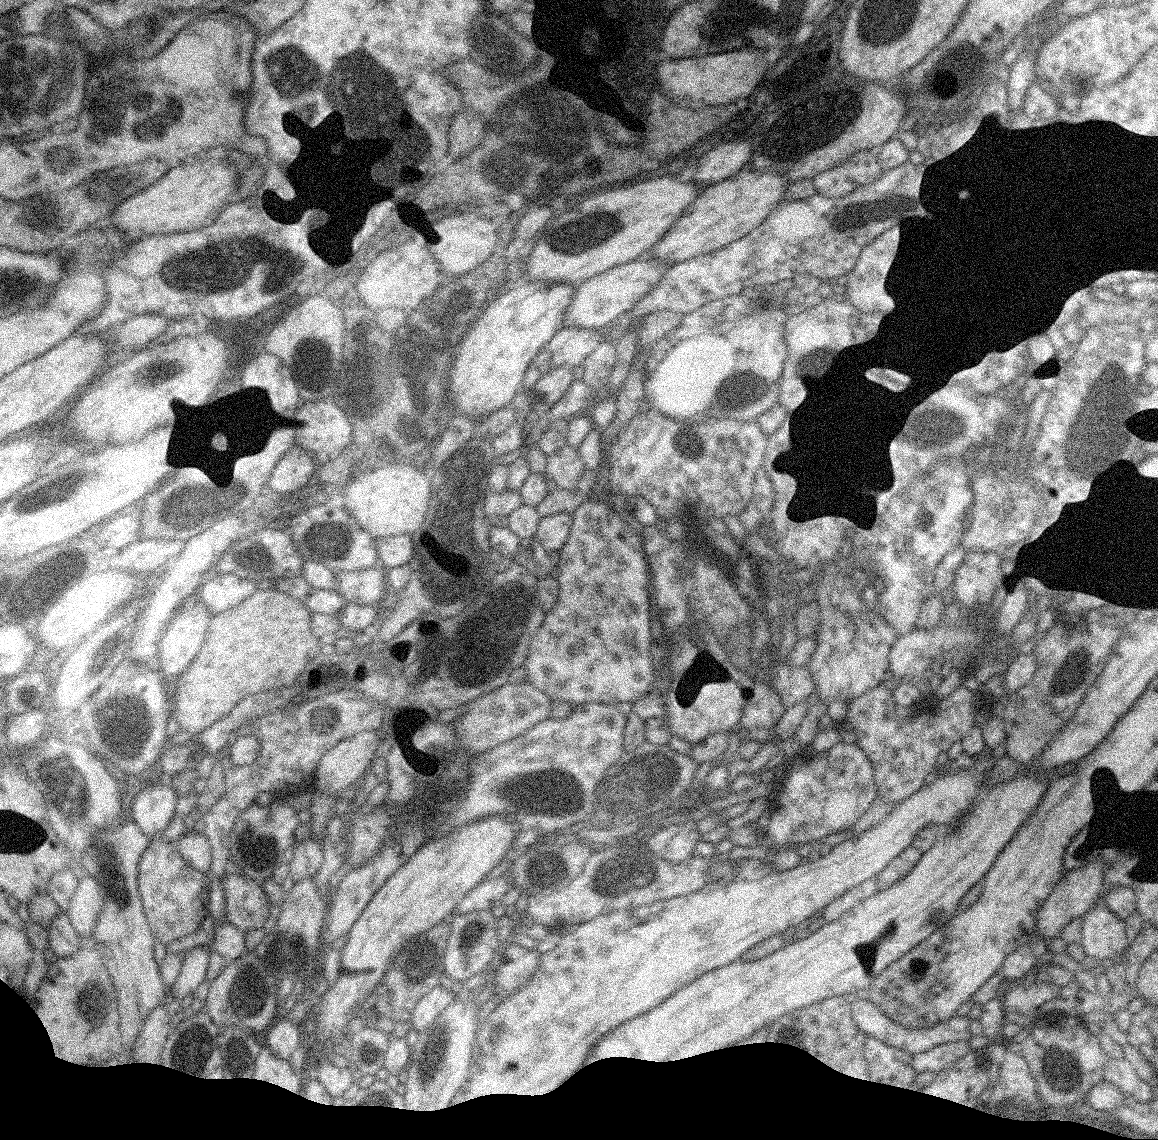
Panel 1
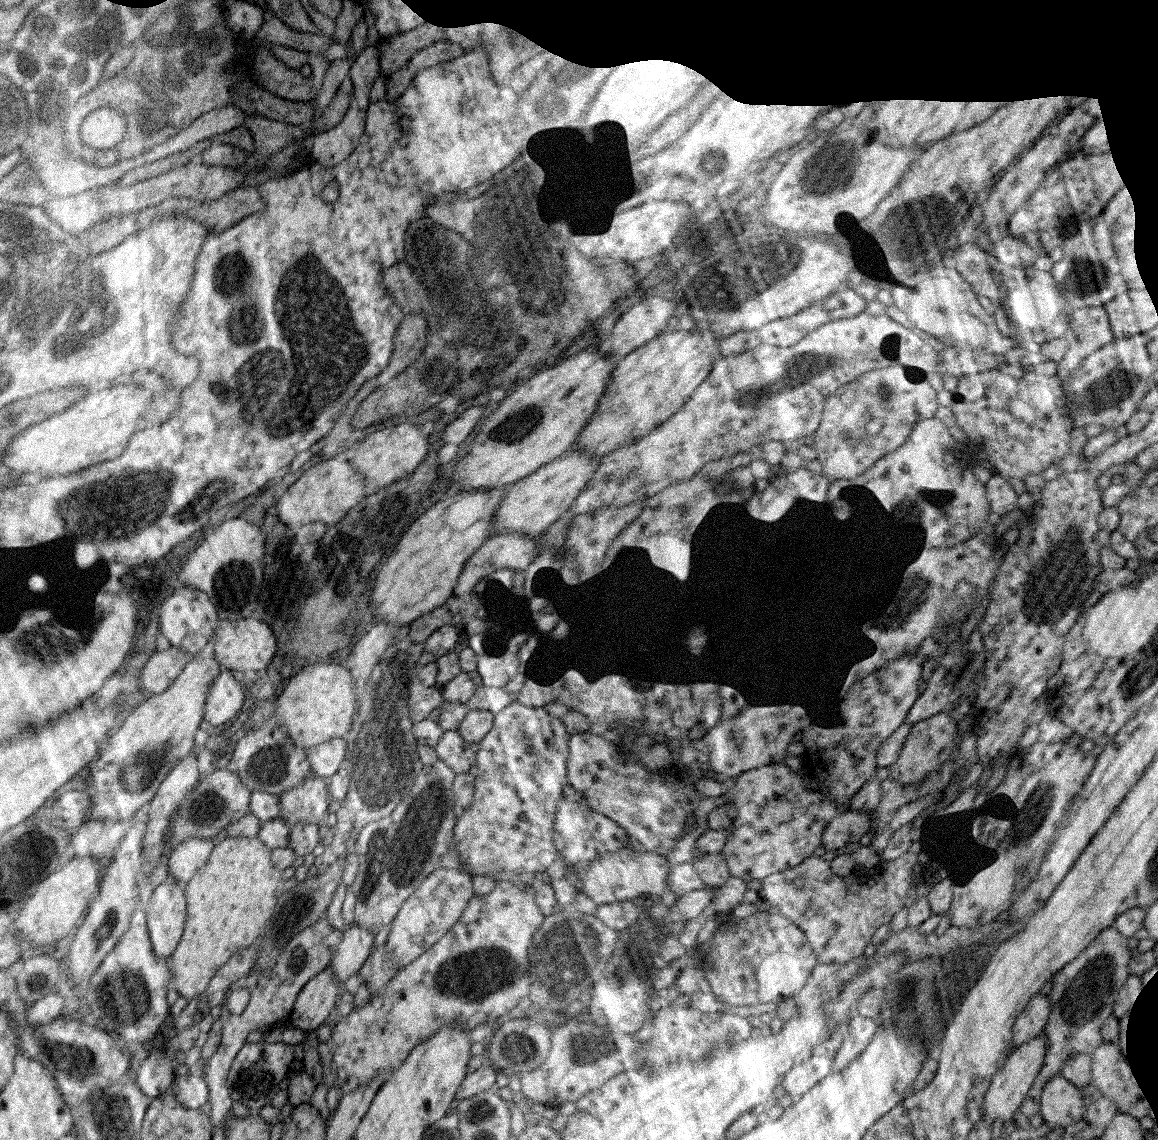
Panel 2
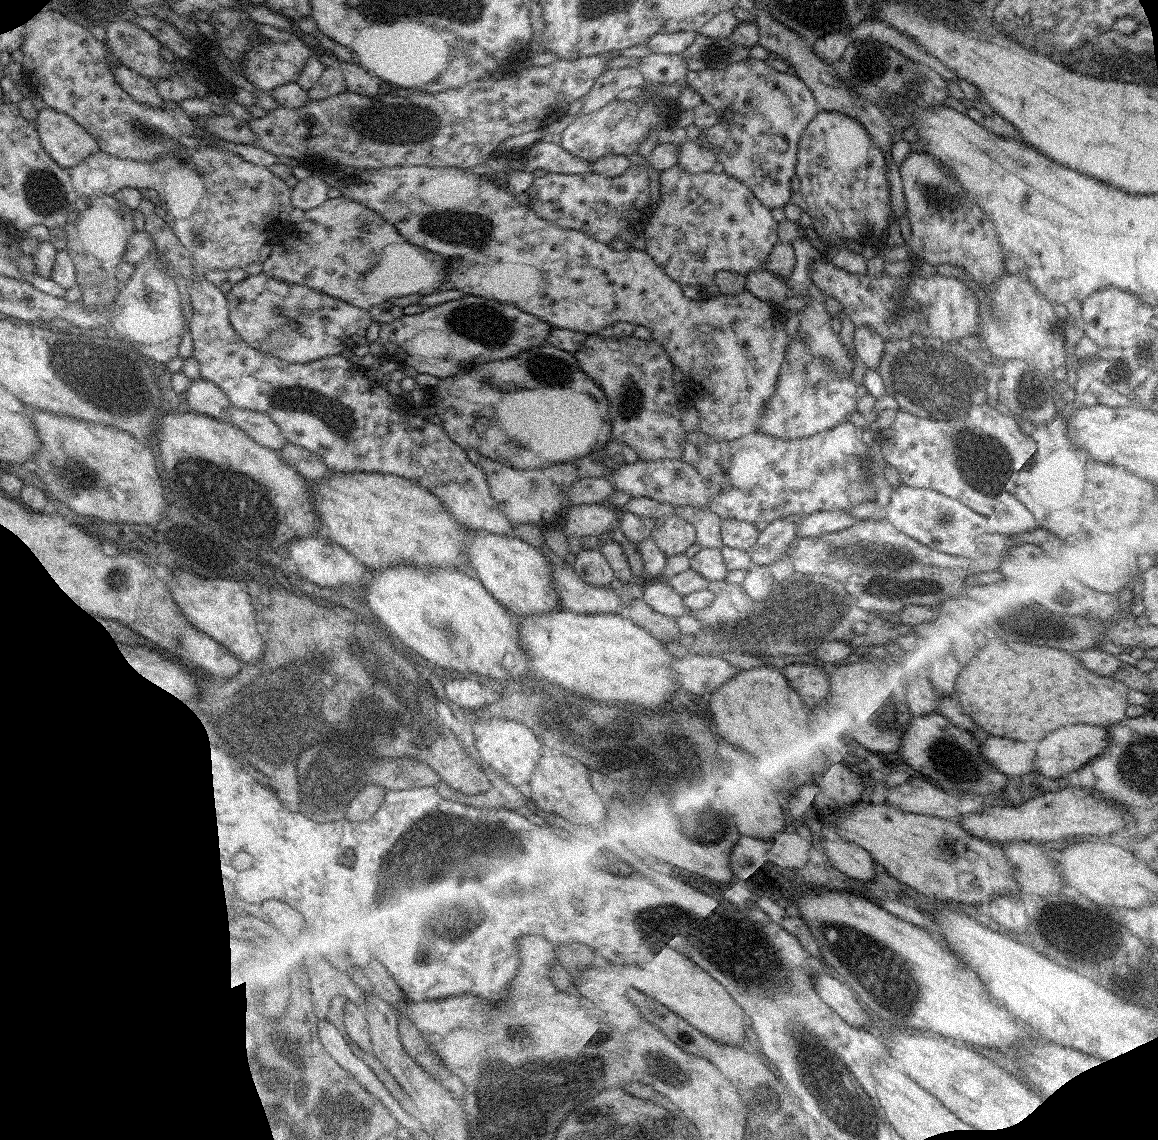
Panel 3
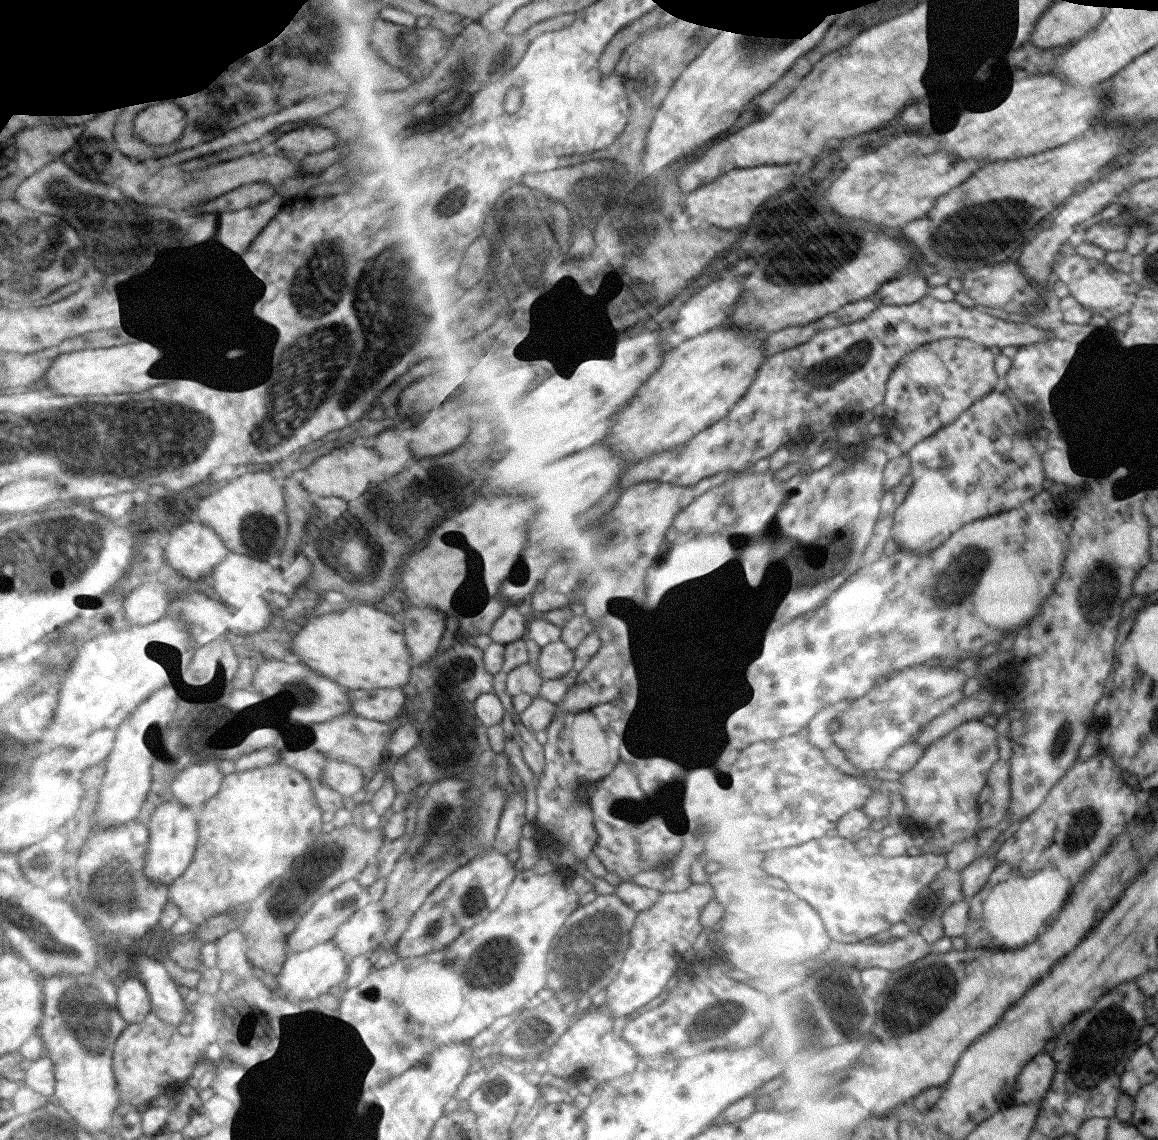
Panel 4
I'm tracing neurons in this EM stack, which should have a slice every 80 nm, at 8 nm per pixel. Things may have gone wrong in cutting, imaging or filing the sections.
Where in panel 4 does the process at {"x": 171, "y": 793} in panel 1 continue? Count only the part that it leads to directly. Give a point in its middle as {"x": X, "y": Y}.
{"x": 135, "y": 1003}

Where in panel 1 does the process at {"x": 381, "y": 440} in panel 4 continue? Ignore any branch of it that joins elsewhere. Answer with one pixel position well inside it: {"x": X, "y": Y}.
{"x": 460, "y": 242}

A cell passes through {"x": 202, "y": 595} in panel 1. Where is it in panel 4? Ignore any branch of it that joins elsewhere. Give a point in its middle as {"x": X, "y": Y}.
{"x": 199, "y": 783}

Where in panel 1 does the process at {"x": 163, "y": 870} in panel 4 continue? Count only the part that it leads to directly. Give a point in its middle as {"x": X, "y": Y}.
{"x": 183, "y": 636}

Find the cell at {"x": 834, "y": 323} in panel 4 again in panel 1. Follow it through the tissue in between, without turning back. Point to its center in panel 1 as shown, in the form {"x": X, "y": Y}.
{"x": 863, "y": 169}

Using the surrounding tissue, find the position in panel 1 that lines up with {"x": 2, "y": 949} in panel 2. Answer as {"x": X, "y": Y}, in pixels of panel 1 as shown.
{"x": 6, "y": 656}

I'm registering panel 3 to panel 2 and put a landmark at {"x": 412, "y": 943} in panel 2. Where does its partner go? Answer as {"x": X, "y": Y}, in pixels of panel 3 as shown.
{"x": 971, "y": 528}

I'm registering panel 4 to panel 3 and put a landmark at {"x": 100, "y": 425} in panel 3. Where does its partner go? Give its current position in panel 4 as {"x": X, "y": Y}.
{"x": 943, "y": 200}

